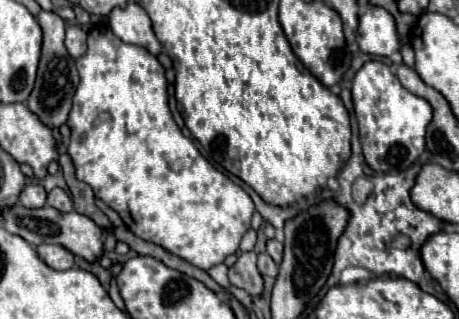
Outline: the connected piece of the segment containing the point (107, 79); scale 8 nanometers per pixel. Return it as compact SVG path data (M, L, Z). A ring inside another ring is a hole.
M94 26L88 34L88 52L76 60L76 68L78 68L78 74L80 74L80 84L76 88L76 94L74 94L74 102L72 102L72 110L70 110L70 116L68 116L68 126L72 128L72 136L70 136L70 144L68 144L68 154L72 156L74 160L74 168L76 168L76 178L86 182L96 198L100 198L104 204L108 204L112 210L116 210L120 214L120 218L124 220L124 224L142 240L148 240L148 242L154 242L162 248L166 248L168 252L188 260L190 264L202 268L202 270L210 270L212 266L224 262L224 258L228 254L234 254L238 250L238 244L242 240L242 236L250 230L250 220L252 220L252 214L254 214L254 202L252 198L238 186L234 184L228 176L224 176L222 172L218 172L202 154L200 150L194 146L194 142L190 138L186 138L178 124L174 122L172 118L172 112L168 108L168 82L166 82L166 76L164 76L164 68L162 64L158 62L156 56L152 56L148 50L140 48L140 46L132 46L132 44L124 44L122 40L118 40L118 36L114 36L114 32L108 28L108 26ZM100 112L110 112L112 114L112 122L104 122L104 124L94 124L96 116Z

